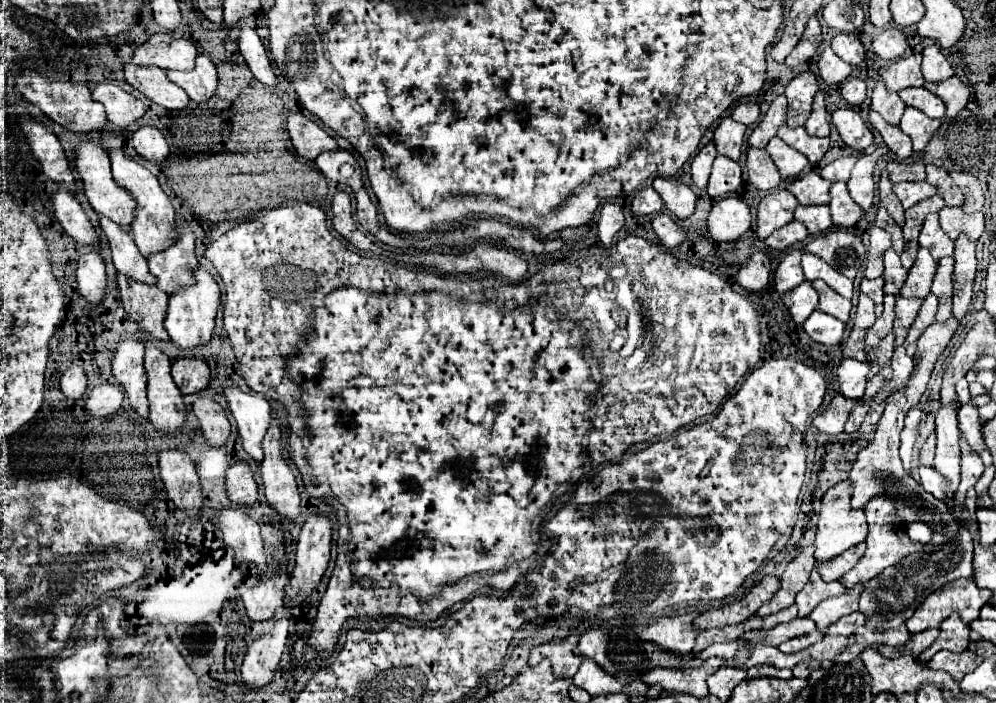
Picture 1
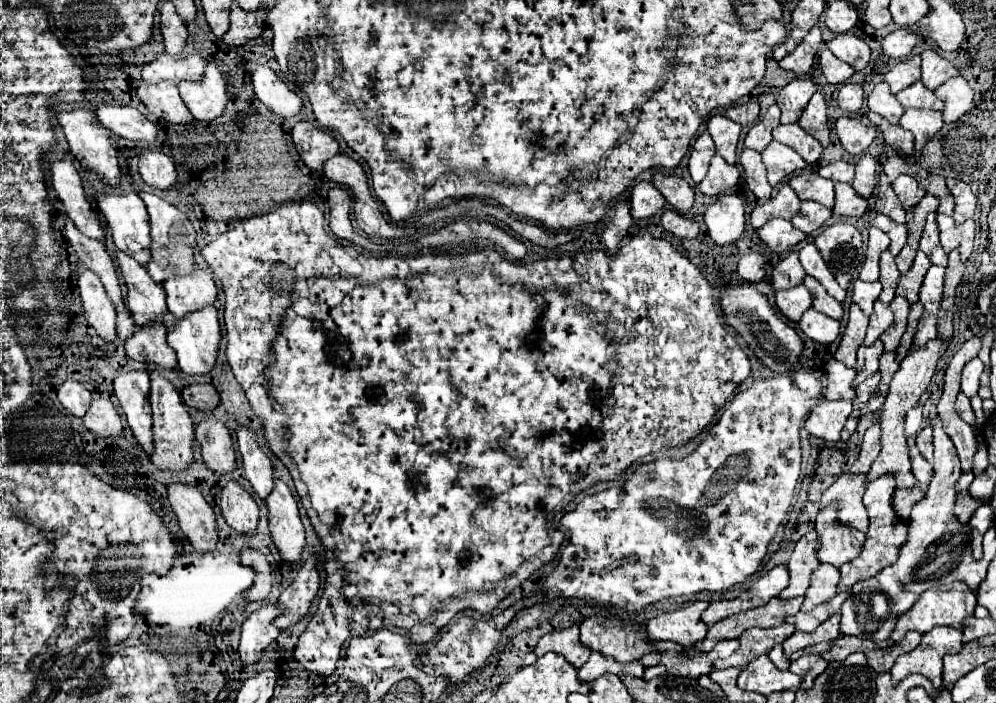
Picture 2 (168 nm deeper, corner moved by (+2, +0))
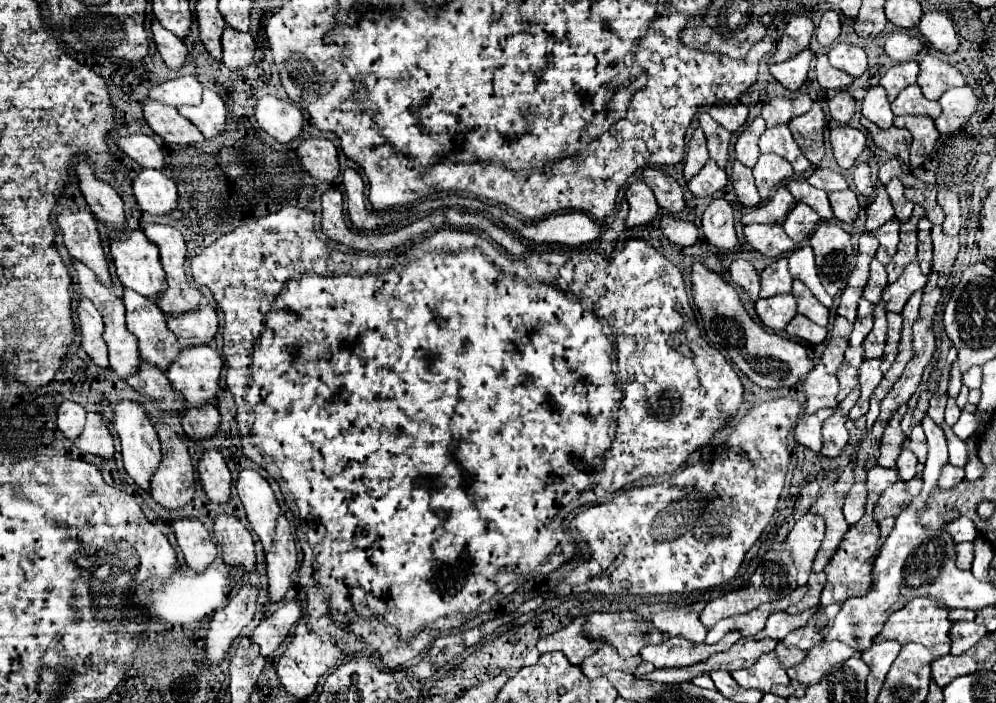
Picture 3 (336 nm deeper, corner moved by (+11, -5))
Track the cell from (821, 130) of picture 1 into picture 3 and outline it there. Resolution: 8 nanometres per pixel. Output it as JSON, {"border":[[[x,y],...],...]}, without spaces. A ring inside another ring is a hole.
{"border":[[[814,103],[808,113],[792,119],[788,127],[810,163],[820,163],[824,157],[824,113],[820,105]]]}

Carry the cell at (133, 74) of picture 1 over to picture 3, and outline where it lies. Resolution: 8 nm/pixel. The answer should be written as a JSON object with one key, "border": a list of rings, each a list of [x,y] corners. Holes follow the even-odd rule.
{"border":[[[146,97],[142,101],[142,109],[146,123],[166,143],[194,145],[204,139],[204,135],[170,105],[160,105],[160,101],[152,101],[150,97]]]}

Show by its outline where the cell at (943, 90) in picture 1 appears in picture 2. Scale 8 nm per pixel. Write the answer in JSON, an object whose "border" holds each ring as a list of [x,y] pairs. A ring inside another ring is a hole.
{"border":[[[957,76],[957,78],[949,80],[945,86],[937,88],[935,96],[945,102],[943,120],[945,120],[945,124],[949,124],[949,122],[957,122],[963,114],[967,114],[973,108],[975,92],[967,84],[965,78]]]}

